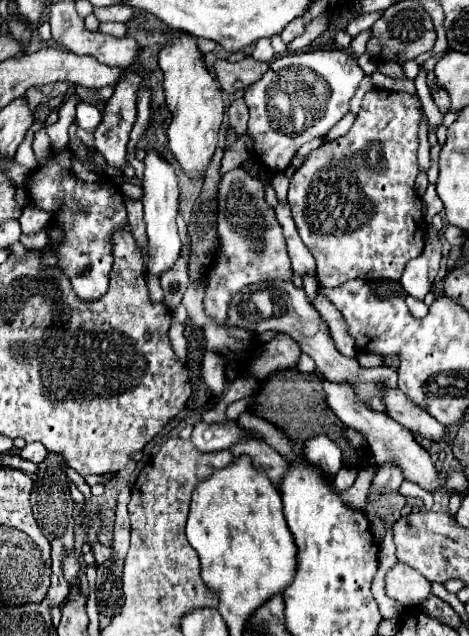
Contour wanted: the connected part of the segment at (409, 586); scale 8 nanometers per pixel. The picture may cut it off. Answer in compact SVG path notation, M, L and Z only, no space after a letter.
M398 562L386 574L386 594L402 606L418 606L422 600L432 596L432 584L414 568Z

